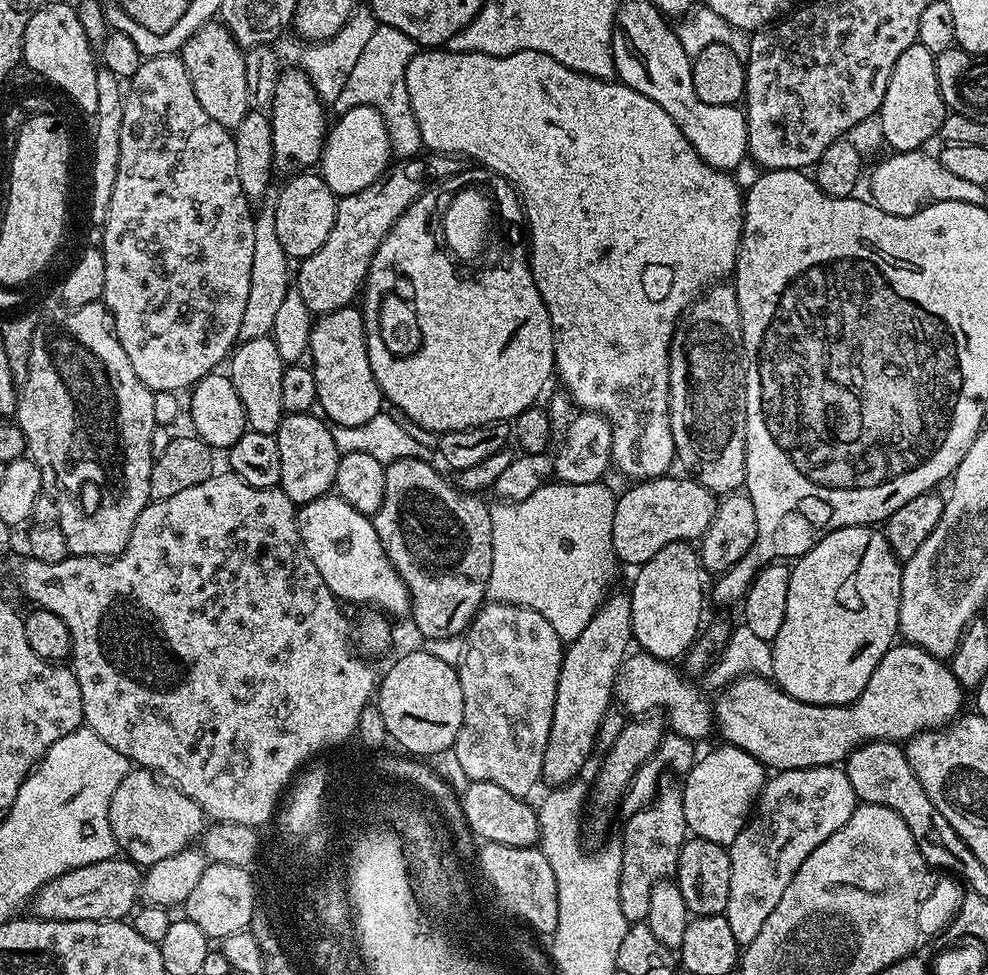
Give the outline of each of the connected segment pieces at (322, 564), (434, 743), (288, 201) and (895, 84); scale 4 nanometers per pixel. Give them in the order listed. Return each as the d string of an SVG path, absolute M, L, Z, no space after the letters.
M329 494L309 504L301 504L296 514L296 525L302 546L306 554L310 554L310 562L318 566L322 582L330 586L337 600L369 604L369 609L389 618L407 617L411 613L412 599L408 587L406 582L402 582L398 570L394 570L390 558L386 558L386 550L382 550L375 523L354 510L350 502Z
M428 651L408 652L400 656L388 668L388 673L378 680L378 707L382 714L382 722L386 722L391 743L403 750L409 757L429 758L444 752L455 745L458 734L462 730L464 703L462 702L462 682L460 673L451 664L436 658Z
M300 170L284 184L280 196L275 197L276 213L274 226L278 229L278 239L282 241L282 250L289 257L305 260L314 250L326 242L330 229L334 226L334 214L338 197L326 186L323 176L316 170Z
M914 43L904 51L898 62L894 62L894 74L890 74L890 86L886 86L886 98L878 113L880 132L893 153L923 149L927 140L931 141L939 132L950 109L942 102L938 90L938 70L936 57L926 46Z

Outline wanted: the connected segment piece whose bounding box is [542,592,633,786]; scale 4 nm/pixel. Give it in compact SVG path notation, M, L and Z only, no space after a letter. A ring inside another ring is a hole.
M609 593L582 634L565 649L550 738L543 755L542 778L550 786L571 783L595 749L598 726L611 707L614 683L633 641L630 600L627 593Z

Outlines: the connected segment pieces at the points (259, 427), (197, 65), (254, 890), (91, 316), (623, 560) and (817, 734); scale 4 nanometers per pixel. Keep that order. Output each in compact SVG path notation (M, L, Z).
M271 335L237 343L230 356L231 364L230 375L234 382L234 390L238 390L238 398L242 398L242 410L246 410L249 429L275 436L286 415L282 406L282 374L286 363Z
M209 22L203 24L189 40L181 46L179 58L186 66L186 74L190 74L190 86L194 86L194 94L198 102L214 122L222 122L229 130L235 130L240 122L246 118L250 111L248 99L250 90L246 90L246 62L244 61L245 49L234 39L232 32L222 22Z
M209 863L202 879L194 885L190 898L184 900L183 915L194 922L194 926L200 927L202 934L216 942L235 932L245 931L251 925L253 912L258 905L258 884L252 881L250 873L248 868Z
M97 302L86 305L83 309L74 311L63 311L47 322L38 324L34 330L34 338L30 348L28 375L23 378L18 388L18 399L16 402L16 414L14 422L22 430L26 438L27 455L38 466L42 474L44 492L54 502L58 502L58 518L60 528L66 534L66 546L73 556L99 556L101 558L115 558L130 542L130 530L134 530L134 522L138 522L138 514L150 502L150 470L154 453L152 451L152 435L157 428L154 418L154 396L147 386L134 374L134 366L130 366L130 358L126 358L126 350L122 350L122 342L116 337L114 318L110 310L103 304Z
M673 474L657 476L655 480L633 483L624 493L616 496L612 523L612 545L621 565L639 566L650 562L662 546L672 542L699 541L716 513L717 497L706 486L691 478L679 480Z
M897 642L893 644L892 649L888 651L882 658L882 662L878 662L878 666L874 670L874 674L870 674L870 682L866 682L866 690L862 690L862 694L853 704L811 704L810 702L798 702L798 698L790 698L790 694L786 694L776 685L769 677L744 675L737 677L732 683L725 685L720 689L714 700L714 724L720 732L725 736L727 743L734 748L746 750L746 754L750 754L754 759L763 764L765 769L775 770L776 772L785 772L786 770L798 770L799 768L813 768L814 766L826 766L827 764L836 766L848 759L851 754L861 744L866 744L870 740L890 740L893 742L907 742L913 736L917 736L919 732L931 732L933 730L943 729L952 723L961 715L960 707L964 704L965 689L961 688L958 678L954 678L951 667L941 657L931 656L926 650L922 650L918 646L907 642Z

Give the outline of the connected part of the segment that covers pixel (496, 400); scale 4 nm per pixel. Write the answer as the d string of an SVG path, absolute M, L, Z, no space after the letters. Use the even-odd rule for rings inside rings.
M468 166L464 171L458 173L457 176L450 176L441 179L432 189L421 191L420 196L413 204L406 209L398 218L398 222L394 222L394 226L386 234L386 238L382 242L382 246L378 246L378 250L374 254L374 258L370 262L370 270L368 271L367 281L362 289L362 311L364 314L364 333L366 334L366 342L368 343L368 353L370 354L370 370L374 370L374 378L380 387L380 393L384 395L385 401L389 405L393 404L397 408L395 411L399 413L405 421L411 422L417 429L425 428L428 432L439 434L449 432L450 430L466 430L474 426L482 426L483 424L498 424L501 422L512 422L518 414L522 414L522 410L533 407L537 403L536 400L540 396L540 391L548 384L548 379L553 379L554 369L556 366L556 345L554 343L554 329L552 327L552 319L546 310L546 306L540 297L538 286L532 277L532 265L530 263L530 244L526 239L526 217L524 214L523 203L516 191L512 187L512 183L505 176L499 176L496 172L491 172L490 169L483 166ZM451 208L456 208L456 220L451 220L448 217L448 211Z

